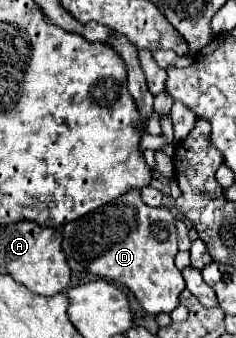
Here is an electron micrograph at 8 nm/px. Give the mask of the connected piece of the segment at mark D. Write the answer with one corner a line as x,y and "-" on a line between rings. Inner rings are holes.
129,190
95,212
69,222
63,228
63,252
69,258
75,258
91,274
127,286
149,314
171,314
179,306
179,294
185,290
185,280
173,262
177,254
175,216
167,208
145,206
139,190
-
161,228
169,230
165,242
157,238

